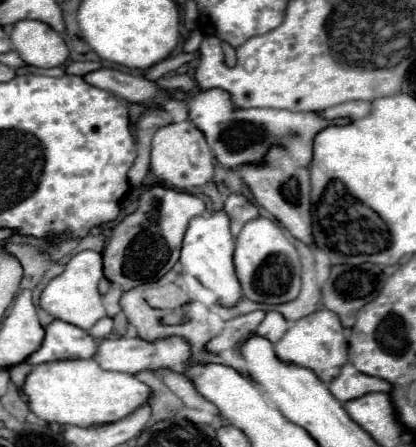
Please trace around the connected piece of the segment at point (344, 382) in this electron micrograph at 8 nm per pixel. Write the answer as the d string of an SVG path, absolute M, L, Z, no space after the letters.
M345 364L341 374L329 384L329 390L339 402L349 402L369 392L389 392L391 384L381 378L361 374L353 364Z

